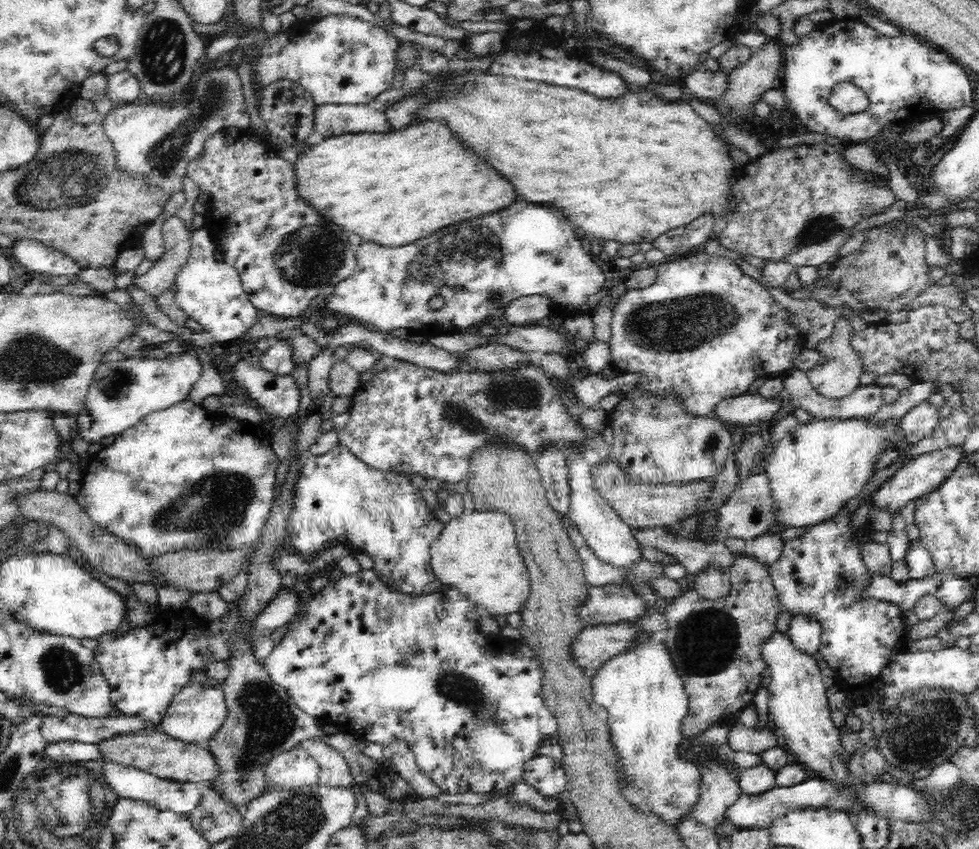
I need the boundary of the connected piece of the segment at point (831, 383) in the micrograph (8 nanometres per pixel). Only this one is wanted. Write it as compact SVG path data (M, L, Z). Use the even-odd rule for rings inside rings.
M840 319L836 321L834 332L822 340L816 351L823 354L826 359L824 364L816 364L814 368L807 371L810 385L816 389L816 392L826 395L826 398L841 399L852 394L860 384L860 377L865 372L860 351L855 350L854 343L851 342L856 334L856 330L848 324L848 320Z

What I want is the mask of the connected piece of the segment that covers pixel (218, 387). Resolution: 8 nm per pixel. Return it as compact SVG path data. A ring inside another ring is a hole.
M200 347L197 348L200 353L201 362L203 364L202 376L194 382L190 389L188 399L192 402L199 403L203 398L208 396L221 396L226 390L226 384L220 377L220 374L216 370L216 366L211 363L212 353L207 352L206 349Z

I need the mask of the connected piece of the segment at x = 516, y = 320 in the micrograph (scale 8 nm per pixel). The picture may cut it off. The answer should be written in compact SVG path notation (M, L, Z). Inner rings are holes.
M532 295L532 297L521 297L514 300L506 308L506 321L510 325L534 326L546 317L551 317L553 303L544 295Z

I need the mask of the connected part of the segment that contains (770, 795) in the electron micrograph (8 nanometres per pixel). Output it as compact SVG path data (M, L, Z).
M808 778L802 784L790 787L775 787L773 790L760 795L741 794L738 800L726 810L725 820L730 820L737 830L740 829L769 829L770 824L778 816L788 814L796 808L826 807L836 811L848 810L850 799L846 793L838 793L834 784L826 783L822 779Z

